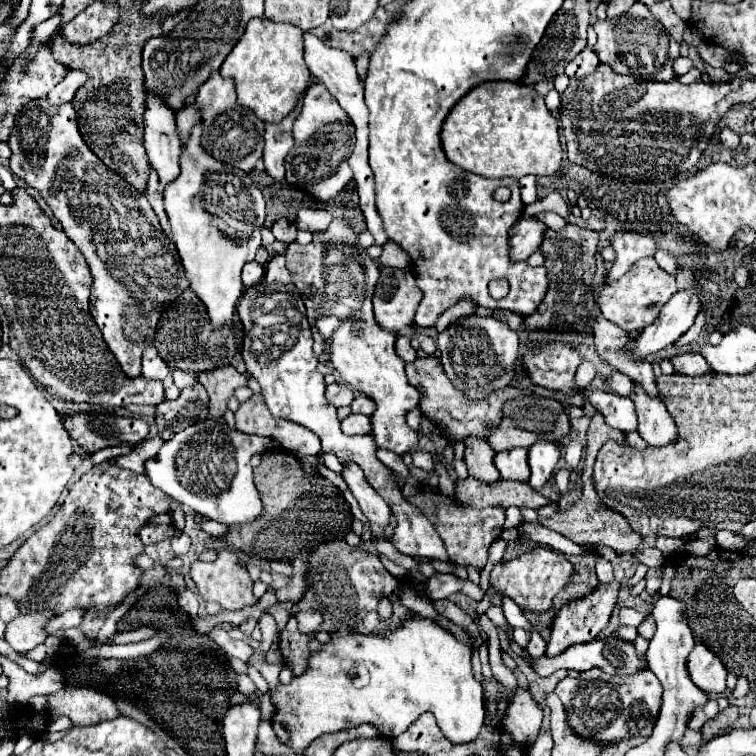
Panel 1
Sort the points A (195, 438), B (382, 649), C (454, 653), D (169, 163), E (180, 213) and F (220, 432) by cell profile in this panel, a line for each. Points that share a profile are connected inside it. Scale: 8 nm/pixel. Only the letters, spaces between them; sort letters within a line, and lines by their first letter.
A F
B C
D
E

